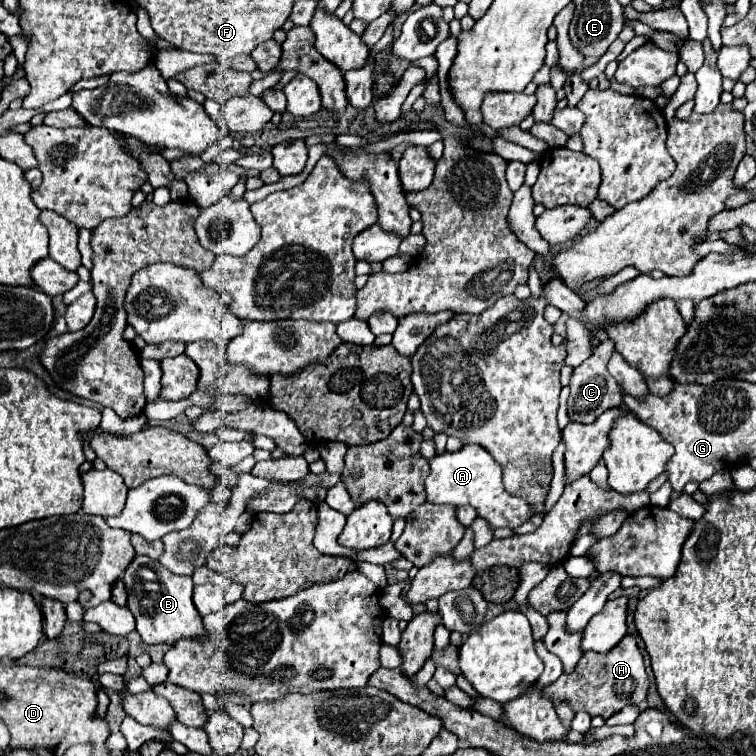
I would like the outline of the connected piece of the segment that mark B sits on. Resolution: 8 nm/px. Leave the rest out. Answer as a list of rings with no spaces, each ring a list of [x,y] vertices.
[[[134,555],[122,577],[128,591],[128,607],[136,617],[136,631],[144,643],[176,643],[182,637],[206,635],[202,617],[192,603],[192,577],[176,575],[166,569],[158,559],[146,555]]]

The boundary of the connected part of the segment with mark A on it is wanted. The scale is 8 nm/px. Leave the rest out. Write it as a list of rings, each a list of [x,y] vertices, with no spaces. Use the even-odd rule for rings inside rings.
[[[464,445],[456,453],[436,455],[430,461],[430,475],[424,481],[430,503],[450,503],[450,505],[472,505],[480,517],[484,517],[494,529],[510,527],[516,529],[530,519],[530,507],[524,499],[514,497],[502,487],[500,465],[478,445]]]

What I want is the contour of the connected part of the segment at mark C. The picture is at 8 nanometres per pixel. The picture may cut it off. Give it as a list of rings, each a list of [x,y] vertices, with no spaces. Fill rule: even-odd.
[[[604,339],[596,349],[594,353],[574,369],[572,377],[570,377],[570,397],[568,397],[568,415],[572,421],[578,421],[578,423],[592,423],[596,421],[604,411],[612,409],[612,407],[620,407],[624,401],[622,401],[622,387],[620,383],[608,373],[606,369],[606,363],[608,359],[612,357],[614,353],[614,343],[612,339]]]

